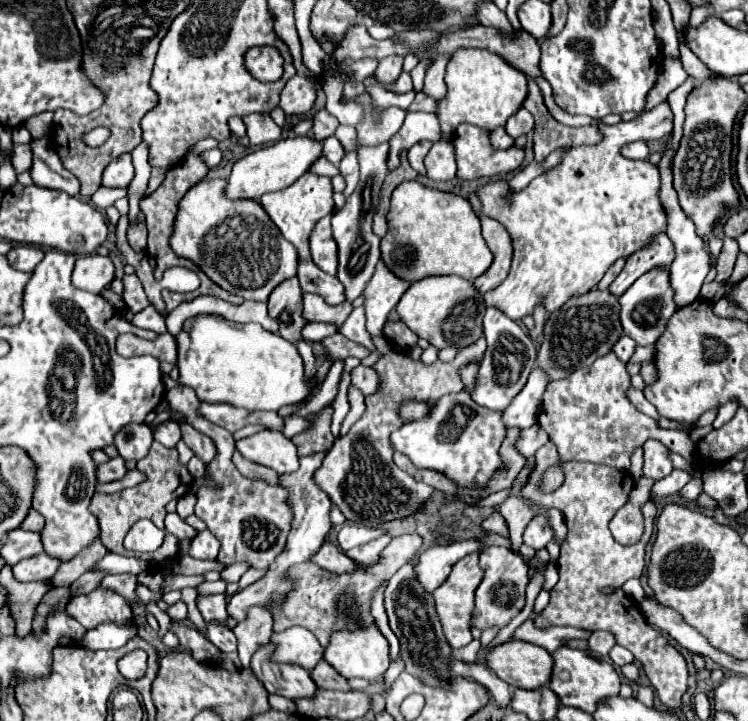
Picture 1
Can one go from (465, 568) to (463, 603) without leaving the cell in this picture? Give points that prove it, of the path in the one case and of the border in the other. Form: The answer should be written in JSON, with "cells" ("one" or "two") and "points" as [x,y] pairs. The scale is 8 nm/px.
{"cells":"one","points":[[468,586]]}

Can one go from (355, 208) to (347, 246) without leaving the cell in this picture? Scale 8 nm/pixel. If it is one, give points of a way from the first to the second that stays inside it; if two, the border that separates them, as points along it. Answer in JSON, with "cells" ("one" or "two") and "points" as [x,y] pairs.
{"cells":"one","points":[[350,237]]}

